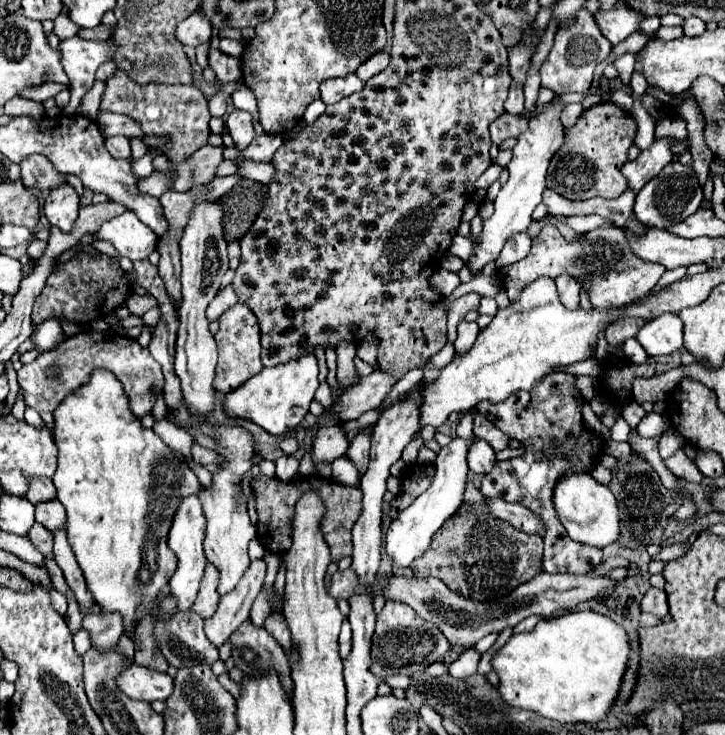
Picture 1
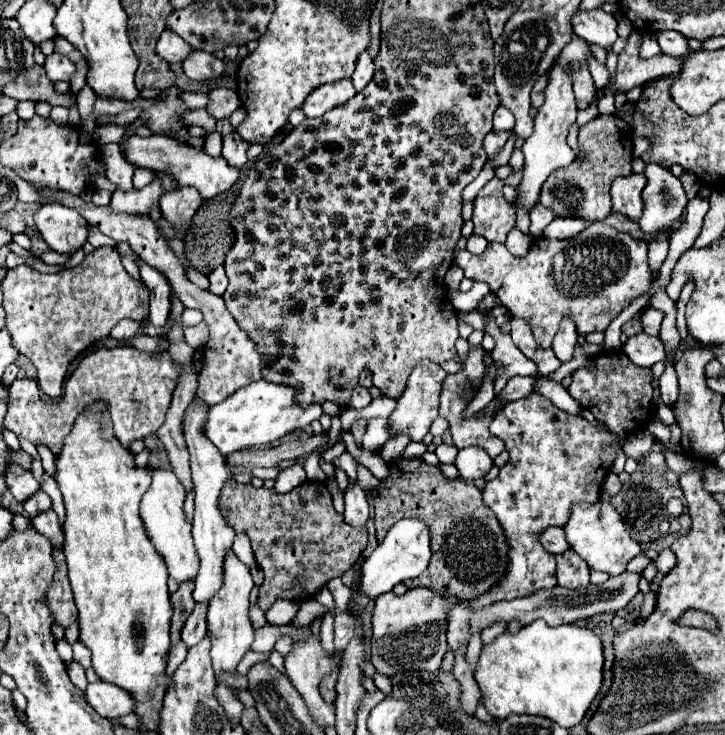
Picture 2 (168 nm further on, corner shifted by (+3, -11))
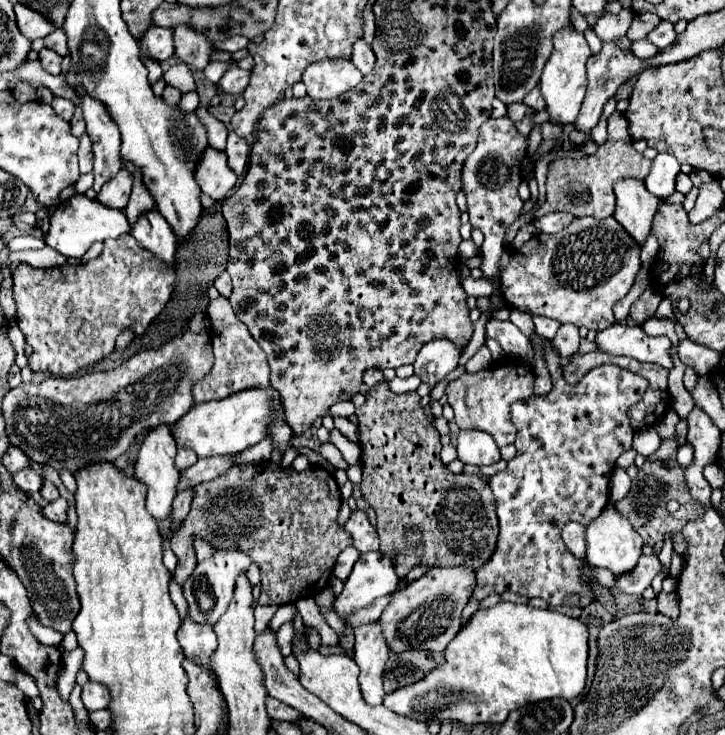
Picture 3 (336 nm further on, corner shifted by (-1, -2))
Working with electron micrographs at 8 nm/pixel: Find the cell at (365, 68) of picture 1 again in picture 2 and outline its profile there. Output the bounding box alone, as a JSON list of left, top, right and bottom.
[352,52,376,92]

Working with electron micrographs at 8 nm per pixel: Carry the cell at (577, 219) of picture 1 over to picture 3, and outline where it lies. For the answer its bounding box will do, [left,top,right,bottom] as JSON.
[534,213,572,233]

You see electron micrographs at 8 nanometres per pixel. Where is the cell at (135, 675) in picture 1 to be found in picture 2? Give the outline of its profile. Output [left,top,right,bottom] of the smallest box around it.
[86,682,134,718]

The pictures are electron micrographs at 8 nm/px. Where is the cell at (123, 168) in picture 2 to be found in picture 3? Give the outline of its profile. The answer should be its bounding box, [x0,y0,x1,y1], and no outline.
[96,171,132,211]

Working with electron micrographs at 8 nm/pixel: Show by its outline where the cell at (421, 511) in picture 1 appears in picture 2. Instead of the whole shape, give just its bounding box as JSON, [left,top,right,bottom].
[360,518,430,600]

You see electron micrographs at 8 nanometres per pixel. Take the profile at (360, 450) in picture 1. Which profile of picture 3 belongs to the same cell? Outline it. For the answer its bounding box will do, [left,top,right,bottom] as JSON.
[344,511,378,553]

